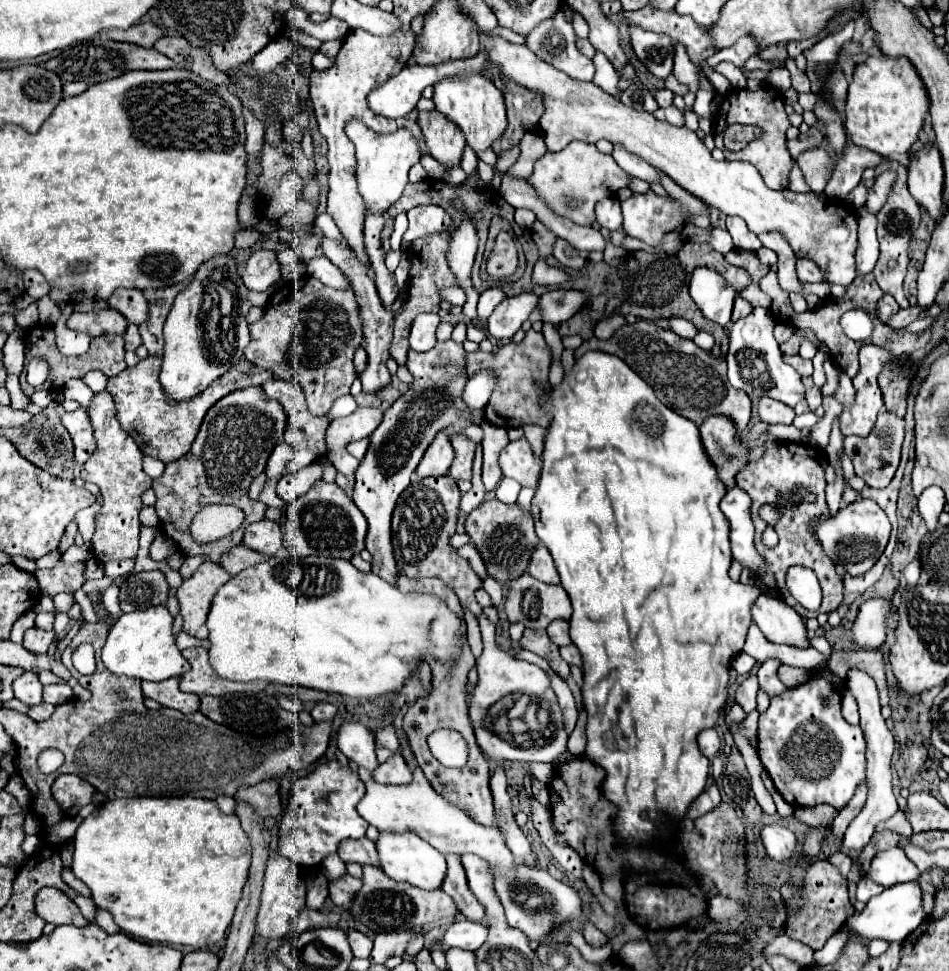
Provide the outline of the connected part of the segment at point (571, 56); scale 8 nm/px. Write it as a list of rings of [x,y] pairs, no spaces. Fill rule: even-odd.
[[[563,8],[557,12],[555,18],[545,20],[539,24],[529,36],[527,36],[527,46],[545,62],[555,66],[557,70],[569,74],[571,78],[577,80],[593,80],[595,66],[593,62],[583,56],[575,48],[575,32],[573,26],[565,20]]]

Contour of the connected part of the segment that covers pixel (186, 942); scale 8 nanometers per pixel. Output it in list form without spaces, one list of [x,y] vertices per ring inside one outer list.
[[[119,798],[95,808],[73,836],[73,874],[91,890],[97,908],[107,910],[131,938],[167,946],[205,948],[219,942],[245,886],[251,846],[237,814],[223,814],[215,800],[195,798]]]

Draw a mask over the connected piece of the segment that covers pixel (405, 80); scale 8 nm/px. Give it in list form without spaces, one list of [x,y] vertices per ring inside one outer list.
[[[479,52],[475,58],[467,58],[467,60],[457,60],[457,62],[447,62],[447,64],[439,64],[439,66],[419,66],[415,62],[409,62],[397,76],[391,76],[387,82],[383,82],[381,86],[373,88],[367,96],[367,104],[369,108],[379,114],[379,116],[385,116],[385,118],[393,118],[393,120],[399,120],[403,116],[407,116],[415,104],[419,102],[421,98],[421,92],[427,88],[427,86],[433,86],[439,78],[443,76],[453,76],[453,74],[459,74],[463,70],[481,70],[483,68],[483,62],[485,62],[485,54]]]

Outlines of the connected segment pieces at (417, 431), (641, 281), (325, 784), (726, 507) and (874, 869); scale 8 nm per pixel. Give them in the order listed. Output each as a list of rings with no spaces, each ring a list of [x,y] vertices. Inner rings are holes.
[[[453,340],[437,342],[437,346],[429,352],[413,352],[409,350],[407,368],[413,376],[413,384],[405,394],[401,394],[391,408],[385,412],[383,422],[369,438],[369,450],[355,472],[355,492],[353,502],[363,512],[369,522],[369,532],[365,538],[365,546],[373,556],[373,572],[397,586],[397,566],[393,558],[391,546],[391,514],[399,494],[409,486],[411,474],[415,472],[417,464],[421,462],[427,446],[433,442],[435,434],[445,430],[447,426],[455,424],[467,412],[473,424],[483,424],[483,410],[469,408],[463,402],[463,388],[469,380],[467,376],[467,362],[465,362],[463,344]]]
[[[685,242],[677,254],[631,252],[621,270],[613,268],[605,262],[599,262],[599,264],[589,262],[587,266],[589,266],[589,288],[579,288],[585,294],[587,302],[573,318],[569,318],[563,326],[557,328],[561,336],[581,336],[583,340],[589,340],[593,336],[593,328],[601,320],[605,320],[613,314],[619,314],[619,316],[633,314],[643,320],[659,320],[659,318],[673,318],[675,316],[675,318],[685,318],[685,320],[693,322],[697,330],[709,332],[715,338],[715,346],[709,350],[711,356],[725,358],[725,354],[727,354],[725,330],[721,326],[717,326],[715,322],[709,322],[707,318],[703,318],[701,310],[695,306],[693,298],[689,296],[689,280],[691,280],[693,270],[699,266],[719,272],[725,278],[725,282],[735,288],[735,292],[741,292],[743,288],[749,286],[751,276],[743,268],[729,264],[723,258],[723,254],[715,252],[707,244]],[[667,302],[669,302],[669,314],[667,314]]]
[[[339,762],[319,764],[291,788],[291,798],[279,826],[279,854],[291,858],[297,866],[319,866],[327,854],[337,852],[341,840],[365,836],[369,824],[355,810],[363,796],[365,784],[355,772],[343,770]]]
[[[733,486],[731,490],[727,490],[725,498],[721,500],[721,512],[731,522],[733,558],[753,574],[755,586],[761,590],[761,594],[785,600],[783,594],[779,594],[779,588],[775,586],[775,576],[767,570],[763,556],[755,550],[749,506],[751,506],[751,498],[739,486]]]
[[[891,848],[891,850],[879,852],[873,858],[867,878],[877,882],[877,884],[881,884],[881,886],[885,886],[885,888],[889,888],[893,884],[917,880],[919,878],[919,870],[905,856],[903,848]]]

